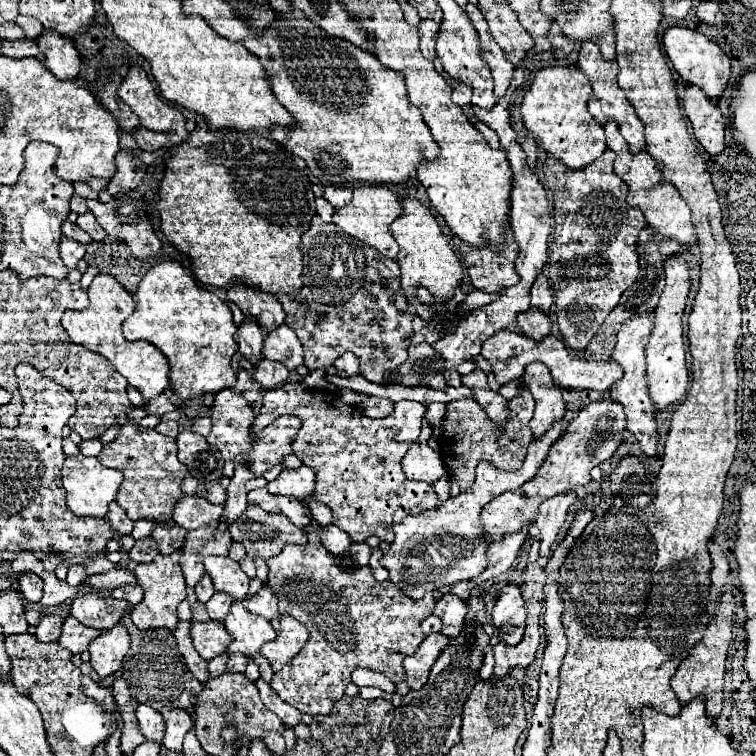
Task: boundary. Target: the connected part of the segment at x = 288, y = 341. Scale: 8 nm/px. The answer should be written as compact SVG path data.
M280 325L276 331L272 331L264 337L262 355L266 359L284 363L290 371L294 371L298 365L302 365L302 345L300 345L298 337L286 325Z

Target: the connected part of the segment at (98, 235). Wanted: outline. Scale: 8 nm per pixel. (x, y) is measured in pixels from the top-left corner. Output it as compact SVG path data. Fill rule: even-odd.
M90 211L84 213L84 215L80 215L78 221L76 221L76 225L82 227L92 237L92 241L104 241L104 237L106 237L106 231L98 225L96 217Z

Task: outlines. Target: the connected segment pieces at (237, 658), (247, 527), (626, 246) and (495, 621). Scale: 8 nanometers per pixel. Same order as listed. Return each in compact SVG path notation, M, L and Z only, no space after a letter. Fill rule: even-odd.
M238 653L238 655L232 655L232 657L230 657L226 669L228 669L230 673L244 673L244 671L246 671L246 665L248 665L248 657L242 655L242 653Z
M248 505L244 515L230 525L230 535L234 541L244 545L252 559L270 559L288 543L304 545L308 541L306 533L290 523L288 517L266 513L258 505Z
M606 149L580 171L562 165L556 157L548 157L542 165L546 185L554 195L554 229L544 275L550 277L562 339L572 351L582 351L588 345L640 271L634 249L646 221L626 201L628 185L614 173L614 159L616 153Z
M508 584L502 588L492 611L492 625L508 645L522 641L526 629L526 607L518 585Z

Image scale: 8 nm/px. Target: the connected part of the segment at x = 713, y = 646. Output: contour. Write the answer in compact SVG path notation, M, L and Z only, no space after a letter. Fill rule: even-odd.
M728 593L728 597L722 599L720 607L710 613L710 623L704 631L704 637L698 645L694 645L692 653L680 663L672 677L672 687L676 691L676 697L680 705L690 703L694 697L704 695L706 697L706 715L708 717L718 717L722 711L722 685L724 685L724 659L728 657L728 633L732 635L732 625L734 625L734 595ZM728 615L728 619L726 619Z

